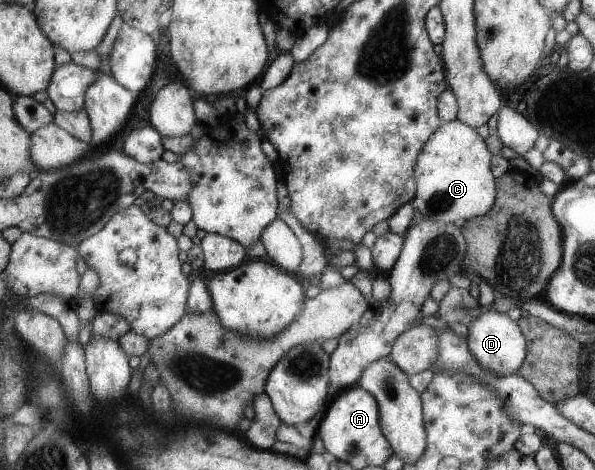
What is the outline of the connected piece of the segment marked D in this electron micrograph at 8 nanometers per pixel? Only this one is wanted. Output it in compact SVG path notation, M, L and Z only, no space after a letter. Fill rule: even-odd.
M495 309L482 310L481 315L467 326L467 330L467 347L470 349L471 355L477 360L479 367L485 368L495 376L505 377L517 373L526 357L525 339L517 324L505 312Z

